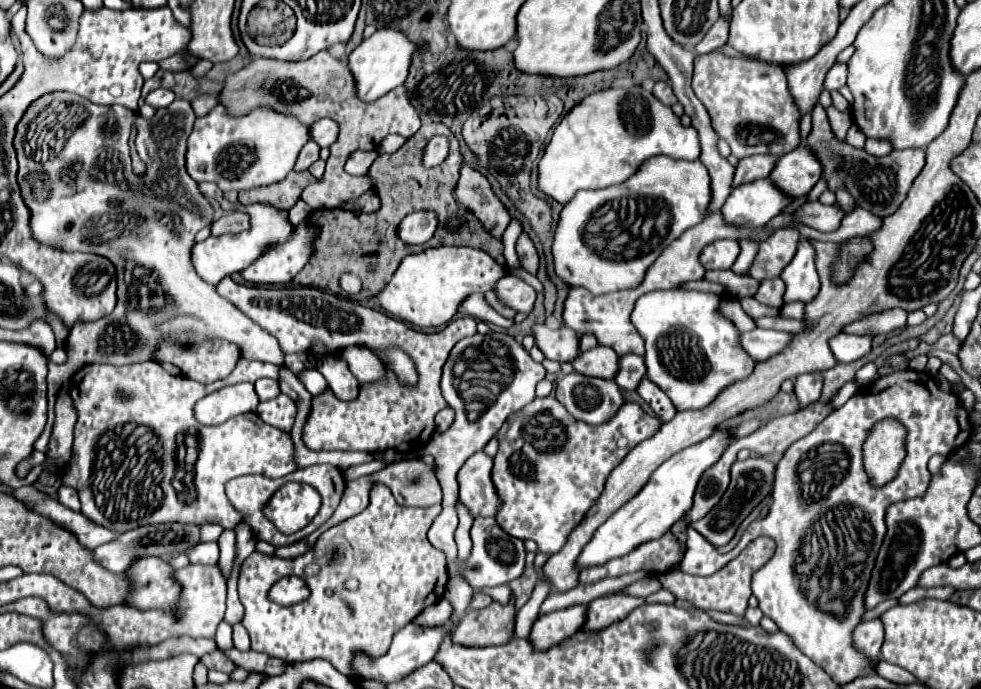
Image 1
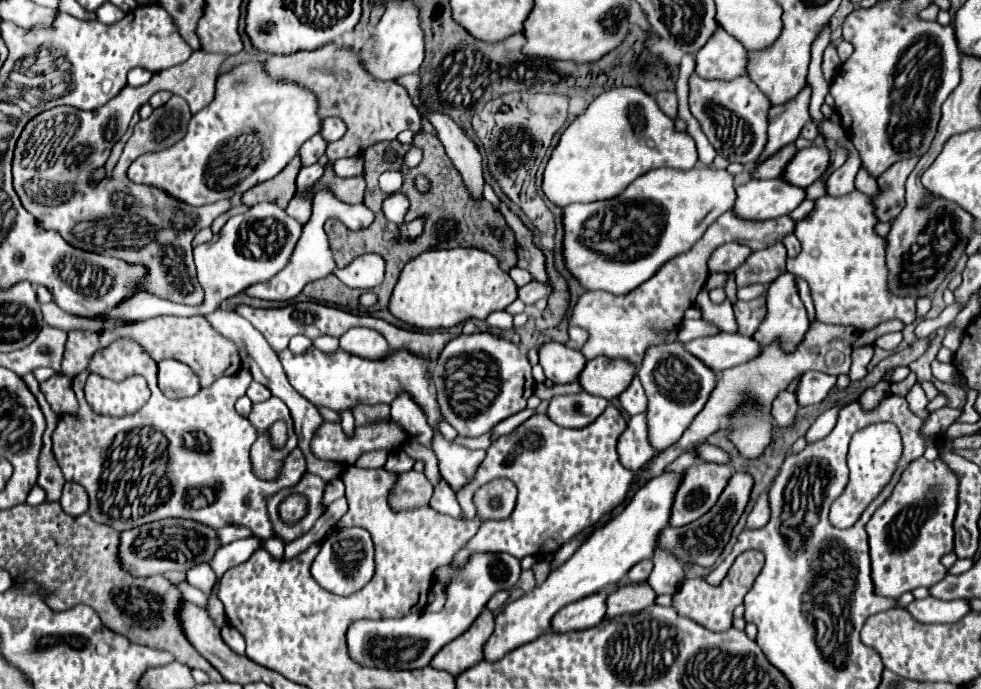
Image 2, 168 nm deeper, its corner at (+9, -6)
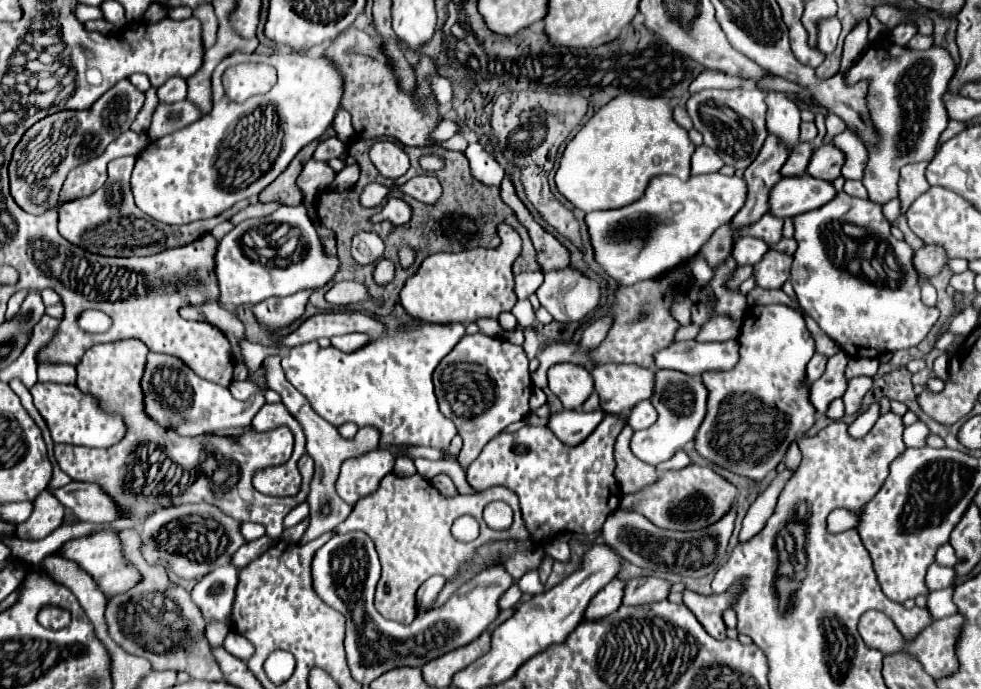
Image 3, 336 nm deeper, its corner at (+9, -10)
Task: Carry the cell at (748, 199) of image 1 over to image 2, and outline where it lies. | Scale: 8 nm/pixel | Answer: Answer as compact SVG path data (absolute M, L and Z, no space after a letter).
M749 180L735 188L737 198L733 204L735 216L743 220L771 220L793 212L805 198L805 190L775 180Z

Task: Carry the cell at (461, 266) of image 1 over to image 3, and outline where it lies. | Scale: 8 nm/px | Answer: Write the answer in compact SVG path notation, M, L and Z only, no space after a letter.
M505 223L497 226L497 233L501 236L501 246L495 250L473 248L465 252L441 252L427 256L421 268L417 270L417 274L413 274L401 290L401 306L407 310L407 314L431 324L453 324L453 322L475 322L477 318L497 318L501 312L511 310L517 302L517 296L513 290L515 278L513 278L511 266L521 252L521 238L511 226Z

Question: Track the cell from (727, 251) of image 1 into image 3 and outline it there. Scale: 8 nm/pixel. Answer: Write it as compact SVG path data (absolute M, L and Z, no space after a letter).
M743 236L743 240L735 242L733 256L735 256L735 260L737 260L739 266L743 266L743 264L755 264L755 262L759 262L765 256L767 250L769 250L769 246L763 240L751 238L751 236L747 236L747 238Z

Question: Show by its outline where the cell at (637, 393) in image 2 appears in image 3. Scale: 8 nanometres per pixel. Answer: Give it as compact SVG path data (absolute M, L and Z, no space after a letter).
M643 400L643 402L639 402L639 404L631 410L627 424L629 424L633 430L645 430L645 428L649 428L651 424L655 424L655 420L657 420L657 412L655 412L653 404L651 404L649 400Z

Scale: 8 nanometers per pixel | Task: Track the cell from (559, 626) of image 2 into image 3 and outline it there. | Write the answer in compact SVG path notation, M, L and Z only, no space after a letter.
M621 578L607 584L607 588L603 588L603 592L597 592L593 596L591 604L585 610L585 618L595 620L595 618L605 618L607 614L615 612L621 606L623 590L625 590L625 580L621 580Z

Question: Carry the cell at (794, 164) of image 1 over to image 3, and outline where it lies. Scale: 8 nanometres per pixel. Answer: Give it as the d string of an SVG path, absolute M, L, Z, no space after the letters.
M823 144L811 156L809 174L819 176L823 180L835 180L841 176L843 164L845 164L845 154L833 144Z

